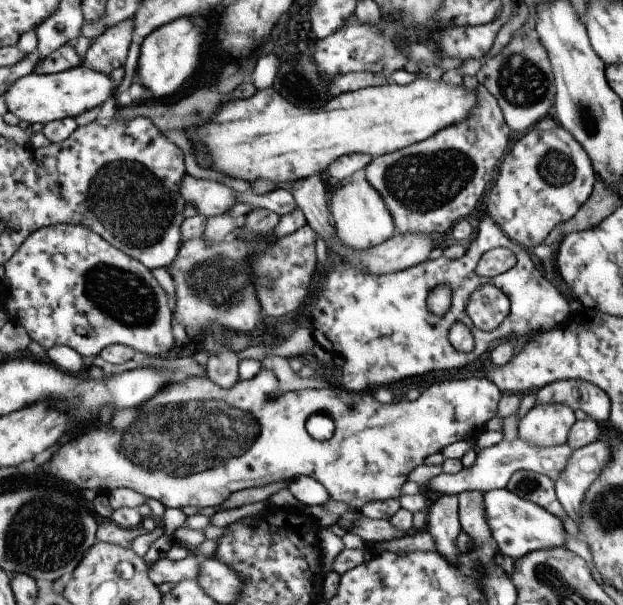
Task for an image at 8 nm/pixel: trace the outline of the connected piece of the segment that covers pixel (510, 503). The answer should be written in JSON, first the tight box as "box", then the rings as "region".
{"box":[480,488,565,560],"region":[[[505,488],[486,491],[480,494],[486,522],[497,544],[499,553],[512,560],[535,550],[564,547],[565,533],[561,519]]]}

